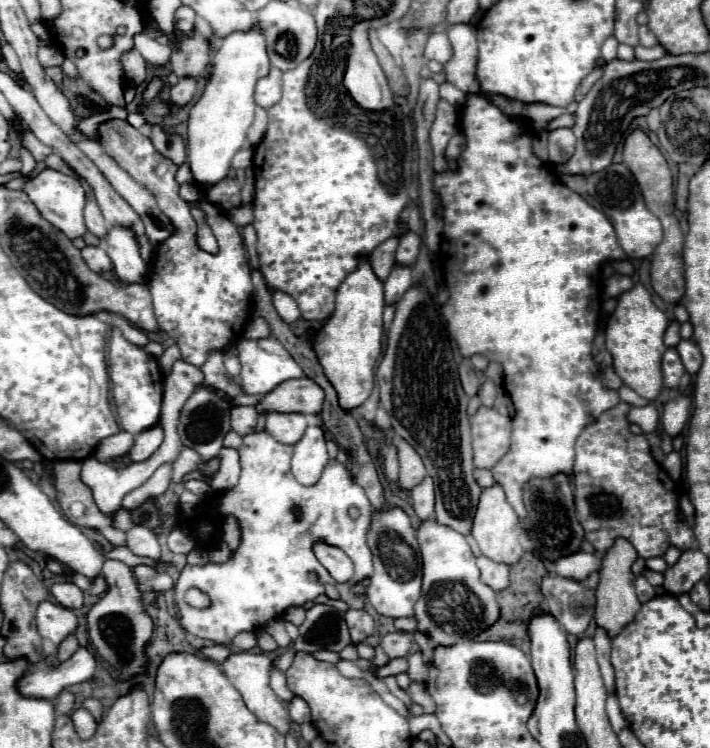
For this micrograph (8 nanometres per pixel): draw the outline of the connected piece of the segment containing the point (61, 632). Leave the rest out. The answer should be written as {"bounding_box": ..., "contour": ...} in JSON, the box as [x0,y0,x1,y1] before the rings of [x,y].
{"bounding_box":[36,600,78,644],"contour":[[[44,600],[38,606],[38,614],[36,614],[36,626],[42,638],[52,640],[54,644],[60,644],[62,640],[66,640],[70,634],[74,634],[76,626],[78,626],[78,618],[72,610]]]}

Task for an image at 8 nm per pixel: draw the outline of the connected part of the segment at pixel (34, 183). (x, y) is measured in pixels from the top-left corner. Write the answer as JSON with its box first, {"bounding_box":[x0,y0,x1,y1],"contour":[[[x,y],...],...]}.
{"bounding_box":[24,168,86,240],"contour":[[[44,168],[36,178],[32,178],[26,186],[24,192],[30,196],[30,200],[36,204],[40,214],[58,230],[62,230],[70,240],[82,238],[86,234],[86,224],[84,224],[84,204],[86,204],[86,192],[80,184],[78,178],[62,174],[52,168]]]}

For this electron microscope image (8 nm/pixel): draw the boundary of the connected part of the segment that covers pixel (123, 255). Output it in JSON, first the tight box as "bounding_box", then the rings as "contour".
{"bounding_box":[100,226,148,282],"contour":[[[112,226],[100,246],[108,252],[122,282],[146,282],[148,266],[140,256],[138,234],[130,226]]]}

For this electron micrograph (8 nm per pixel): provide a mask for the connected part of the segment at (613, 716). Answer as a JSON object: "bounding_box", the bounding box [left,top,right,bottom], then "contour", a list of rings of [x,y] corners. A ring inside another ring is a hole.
{"bounding_box":[606,694,626,732],"contour":[[[608,694],[608,700],[606,700],[606,714],[608,714],[608,720],[610,720],[614,732],[620,732],[620,730],[626,726],[626,720],[624,720],[624,716],[622,716],[622,712],[620,712],[616,694]]]}

